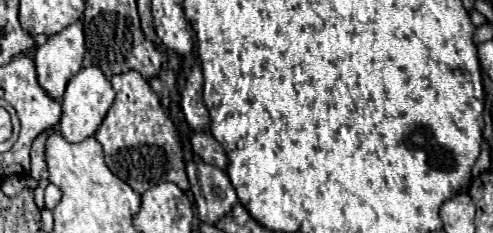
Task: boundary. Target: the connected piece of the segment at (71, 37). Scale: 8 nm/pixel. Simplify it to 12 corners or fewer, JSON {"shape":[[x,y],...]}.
{"shape":[[84,23],[36,51],[42,89],[60,101],[84,59]]}

